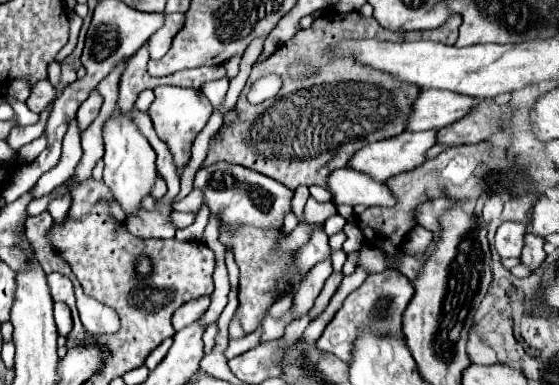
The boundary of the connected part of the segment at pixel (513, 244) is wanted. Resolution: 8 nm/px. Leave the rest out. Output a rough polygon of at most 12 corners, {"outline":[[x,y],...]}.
{"outline":[[505,222],[495,234],[501,258],[521,256],[525,224]]}

